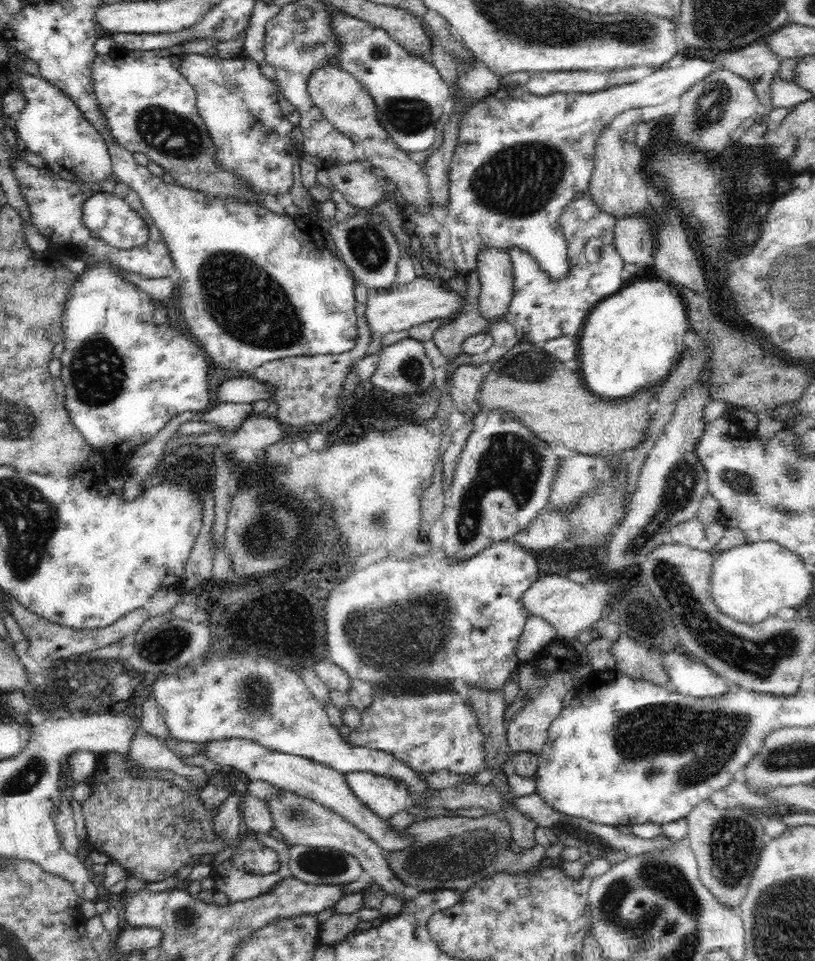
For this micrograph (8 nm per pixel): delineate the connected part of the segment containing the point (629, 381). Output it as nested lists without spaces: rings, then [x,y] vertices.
[[[640,278],[626,282],[623,287],[596,304],[585,318],[578,334],[578,356],[575,363],[587,389],[598,398],[628,398],[640,390],[660,385],[685,351],[684,334],[690,329],[684,306],[684,294],[678,288],[657,278]]]

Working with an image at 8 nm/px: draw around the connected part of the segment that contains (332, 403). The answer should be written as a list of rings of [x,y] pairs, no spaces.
[[[354,278],[355,311],[357,314],[357,343],[352,350],[339,355],[316,355],[311,357],[288,357],[285,359],[266,362],[259,366],[252,377],[258,382],[267,382],[273,386],[274,400],[278,404],[275,414],[280,426],[301,430],[306,424],[324,424],[332,420],[339,412],[340,400],[347,399],[360,384],[356,374],[357,364],[365,357],[371,341],[371,333],[364,313],[368,288],[360,280]]]

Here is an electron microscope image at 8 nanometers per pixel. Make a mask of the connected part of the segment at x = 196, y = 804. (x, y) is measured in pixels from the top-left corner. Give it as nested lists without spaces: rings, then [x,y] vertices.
[[[119,752],[100,753],[98,769],[93,773],[95,780],[91,787],[91,792],[89,797],[83,803],[80,803],[80,805],[82,805],[82,813],[84,813],[88,842],[91,844],[94,850],[102,854],[106,854],[110,858],[110,861],[118,862],[118,864],[120,864],[120,866],[122,866],[122,868],[124,868],[127,872],[130,872],[130,874],[133,874],[133,876],[136,878],[142,878],[142,880],[148,881],[149,883],[164,880],[169,876],[176,874],[180,868],[186,866],[187,864],[195,865],[198,862],[198,858],[200,858],[202,854],[211,854],[216,856],[219,852],[222,852],[222,850],[230,846],[235,848],[230,861],[232,861],[232,865],[236,866],[236,868],[260,876],[266,876],[278,870],[278,854],[272,848],[266,847],[255,840],[255,831],[247,830],[245,828],[245,831],[242,830],[240,834],[238,834],[238,838],[236,838],[236,840],[232,840],[232,842],[226,842],[225,840],[222,840],[217,834],[212,832],[212,828],[214,828],[212,821],[214,815],[219,809],[219,806],[215,809],[208,809],[208,807],[206,807],[206,805],[204,805],[204,803],[202,803],[200,800],[199,793],[201,792],[201,788],[196,788],[195,795],[189,795],[184,793],[184,791],[181,791],[176,785],[170,783],[170,781],[163,779],[142,779],[141,777],[132,777],[132,775],[130,775],[128,772],[130,768],[137,768],[139,770],[144,769],[140,769],[140,767],[138,767],[138,765],[132,761],[132,756],[128,755],[129,753],[120,754]]]

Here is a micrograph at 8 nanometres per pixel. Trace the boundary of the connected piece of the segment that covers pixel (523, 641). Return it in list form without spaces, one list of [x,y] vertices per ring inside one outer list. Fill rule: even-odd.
[[[530,617],[525,623],[525,628],[519,636],[514,654],[522,664],[534,658],[544,645],[550,644],[558,638],[552,625],[547,624],[542,617]]]

